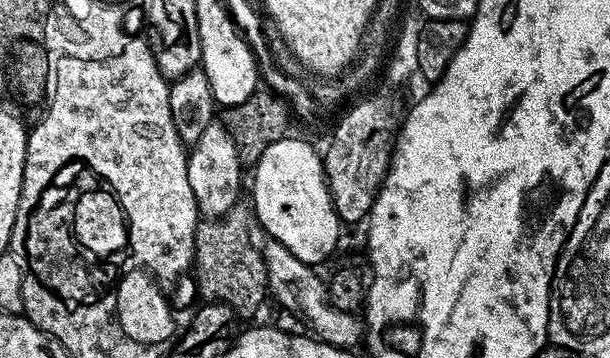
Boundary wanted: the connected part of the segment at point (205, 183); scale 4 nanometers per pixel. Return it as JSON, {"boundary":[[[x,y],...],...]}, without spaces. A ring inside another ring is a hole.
{"boundary":[[[214,122],[203,130],[203,134],[197,139],[187,152],[189,161],[187,162],[187,182],[191,182],[191,194],[195,194],[198,213],[204,219],[216,220],[225,216],[233,208],[233,205],[242,199],[241,197],[241,171],[243,165],[239,154],[235,150],[235,142],[231,134],[227,134],[224,123]]]}

